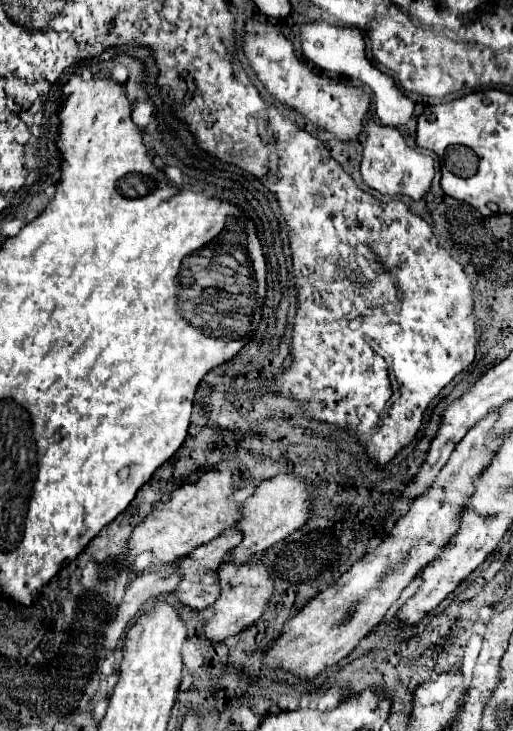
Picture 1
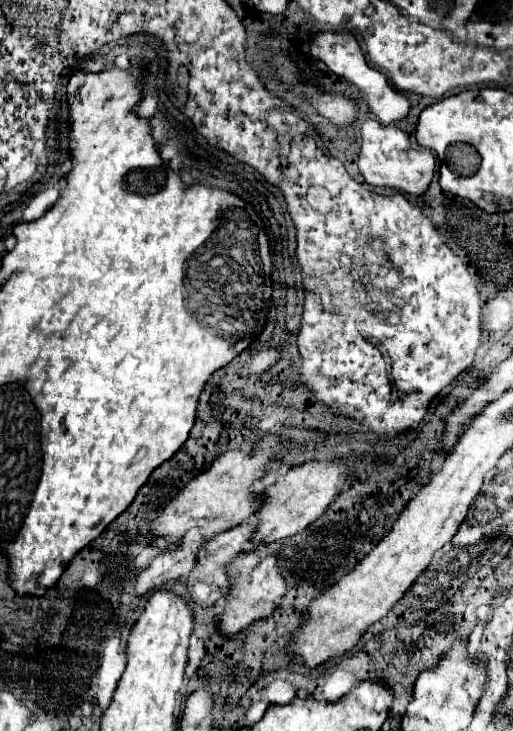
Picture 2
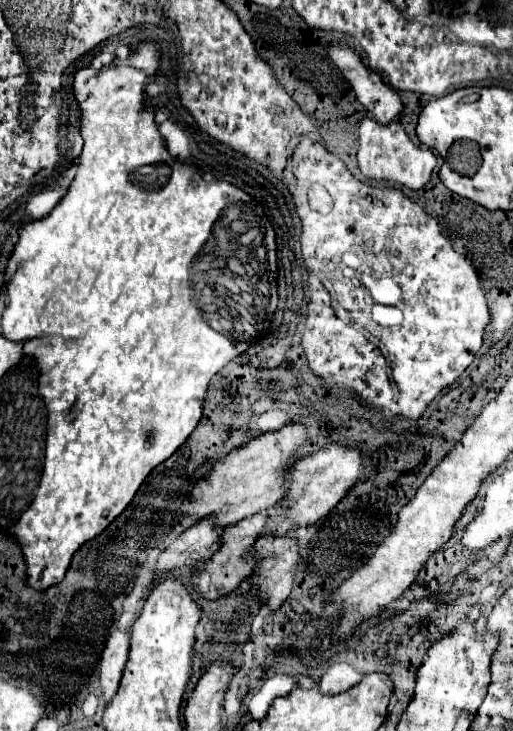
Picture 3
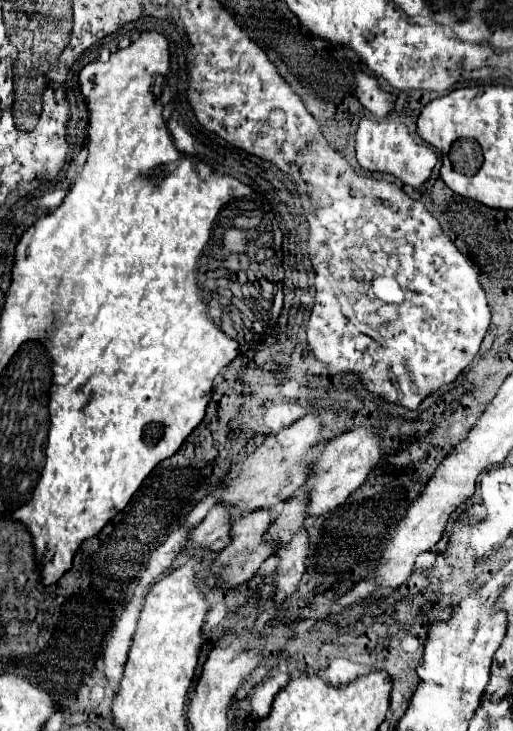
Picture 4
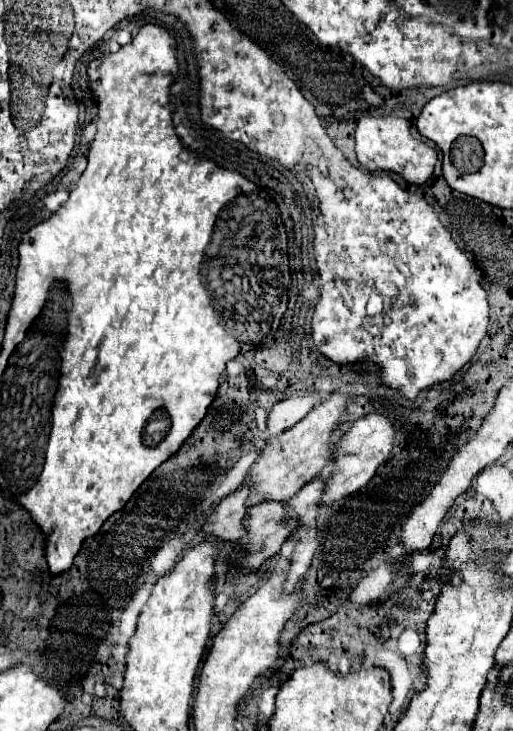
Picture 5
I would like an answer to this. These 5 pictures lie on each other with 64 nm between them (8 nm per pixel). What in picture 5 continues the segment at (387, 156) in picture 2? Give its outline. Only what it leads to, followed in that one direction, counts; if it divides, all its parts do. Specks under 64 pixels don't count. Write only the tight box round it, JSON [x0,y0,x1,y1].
[356,114,436,184]

